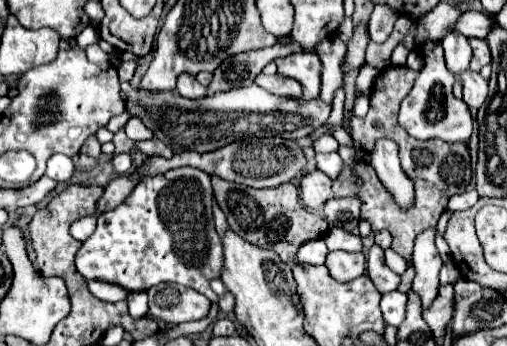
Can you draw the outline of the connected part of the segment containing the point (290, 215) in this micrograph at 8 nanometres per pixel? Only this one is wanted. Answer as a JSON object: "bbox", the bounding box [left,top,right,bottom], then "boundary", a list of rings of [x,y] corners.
{"bbox":[212,175,328,263],"boundary":[[[214,175],[212,187],[218,205],[230,223],[230,229],[260,249],[276,251],[284,263],[290,263],[294,259],[302,243],[312,239],[322,239],[328,233],[326,219],[306,211],[306,207],[298,199],[296,185],[292,183],[284,183],[272,189],[252,189],[244,185],[224,183]]]}

